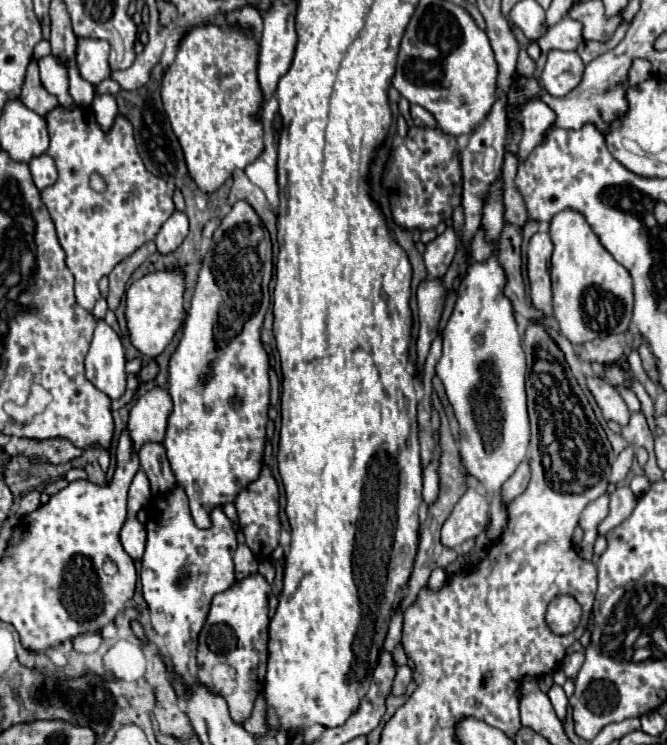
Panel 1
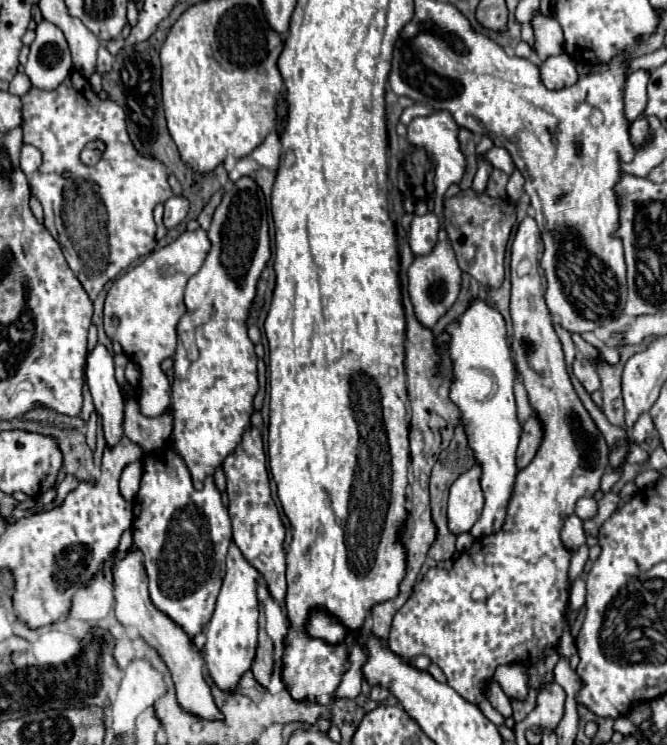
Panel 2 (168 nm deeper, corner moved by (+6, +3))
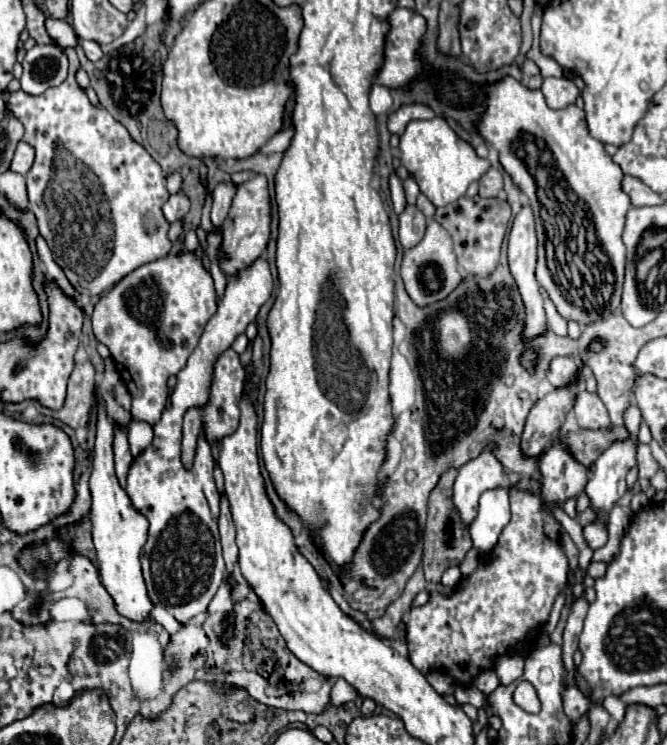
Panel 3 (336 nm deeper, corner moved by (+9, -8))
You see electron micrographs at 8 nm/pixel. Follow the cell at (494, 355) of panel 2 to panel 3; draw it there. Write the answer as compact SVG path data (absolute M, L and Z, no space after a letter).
M506 488L486 490L480 496L478 516L470 524L470 536L472 536L474 548L482 552L490 552L508 522L510 522L508 490Z

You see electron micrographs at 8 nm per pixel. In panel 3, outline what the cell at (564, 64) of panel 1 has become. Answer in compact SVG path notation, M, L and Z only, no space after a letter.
M544 78L542 82L542 94L546 96L550 108L566 108L576 102L578 92L576 84L568 78Z

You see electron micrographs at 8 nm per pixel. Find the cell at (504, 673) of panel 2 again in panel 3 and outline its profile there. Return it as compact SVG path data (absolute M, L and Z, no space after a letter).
M490 670L490 672L482 672L482 676L478 676L478 680L476 680L474 684L476 684L484 694L492 694L492 692L500 686L500 680L498 680L496 672Z

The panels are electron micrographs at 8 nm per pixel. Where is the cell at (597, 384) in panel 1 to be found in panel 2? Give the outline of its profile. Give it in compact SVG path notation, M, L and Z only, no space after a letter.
M577 355L577 357L575 357L575 361L573 361L573 375L581 381L581 385L583 385L589 393L593 393L593 391L597 391L597 389L601 387L599 375L597 375L595 367L593 367L591 361L585 359L583 355Z

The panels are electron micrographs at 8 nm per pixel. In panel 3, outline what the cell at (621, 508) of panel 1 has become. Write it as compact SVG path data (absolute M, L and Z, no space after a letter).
M596 520L596 522L588 524L582 532L584 532L584 538L592 550L602 548L608 540L608 524L604 520Z

